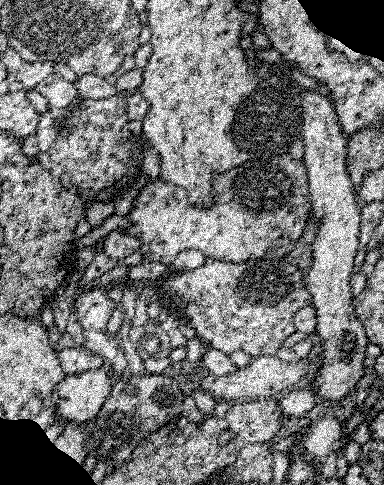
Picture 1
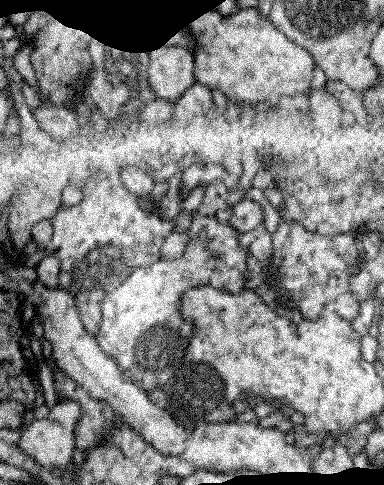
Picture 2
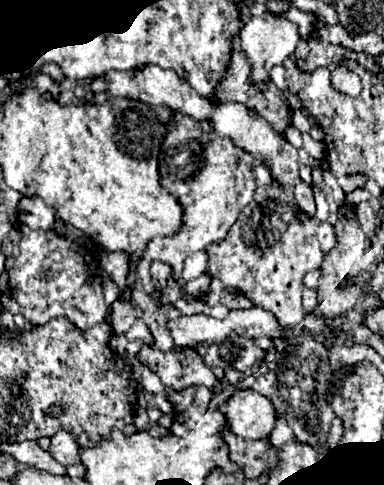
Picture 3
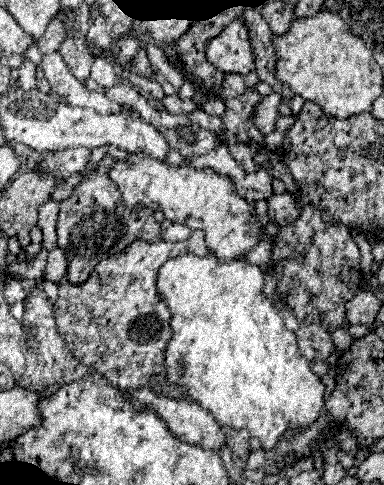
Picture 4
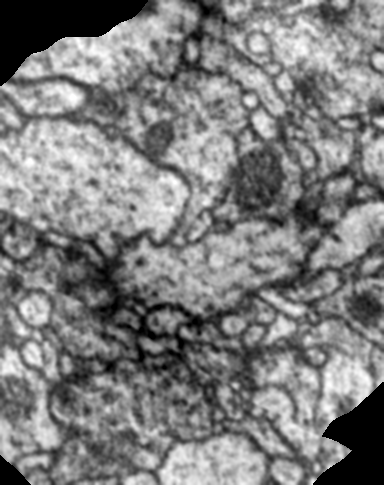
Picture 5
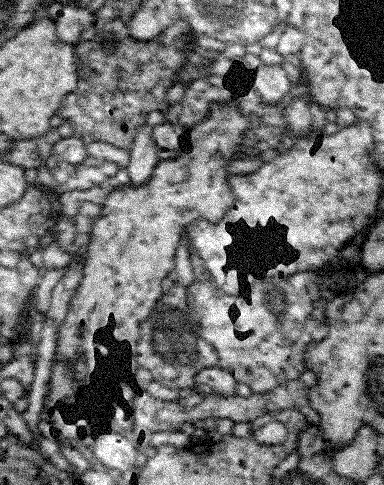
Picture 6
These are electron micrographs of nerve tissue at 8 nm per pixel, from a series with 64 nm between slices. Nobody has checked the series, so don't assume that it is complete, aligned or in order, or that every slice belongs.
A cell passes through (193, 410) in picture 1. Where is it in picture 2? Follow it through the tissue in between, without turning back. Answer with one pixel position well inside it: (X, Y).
(59, 122)

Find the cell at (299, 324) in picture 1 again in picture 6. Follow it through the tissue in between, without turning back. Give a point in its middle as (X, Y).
(212, 379)

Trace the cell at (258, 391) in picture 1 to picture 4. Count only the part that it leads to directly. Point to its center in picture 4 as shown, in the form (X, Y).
(15, 213)

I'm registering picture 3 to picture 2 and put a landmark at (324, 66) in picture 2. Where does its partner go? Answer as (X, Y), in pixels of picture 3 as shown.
(82, 484)

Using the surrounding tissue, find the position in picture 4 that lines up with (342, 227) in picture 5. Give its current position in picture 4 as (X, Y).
(63, 141)

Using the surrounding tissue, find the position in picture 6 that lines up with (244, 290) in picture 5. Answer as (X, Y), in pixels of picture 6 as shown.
(106, 251)

